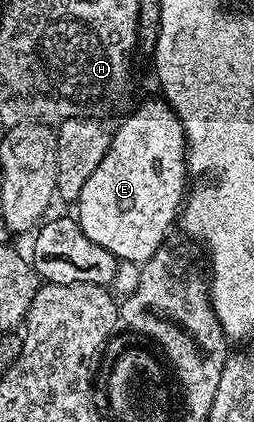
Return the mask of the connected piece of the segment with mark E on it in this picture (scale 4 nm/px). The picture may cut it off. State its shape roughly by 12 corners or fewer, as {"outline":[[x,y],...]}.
{"outline":[[165,100],[113,130],[76,202],[119,262],[163,248],[188,189]]}

